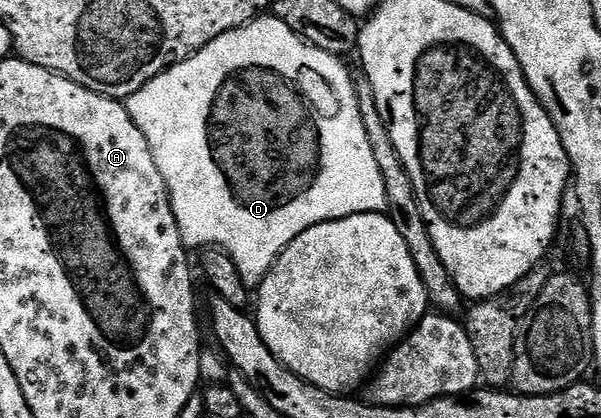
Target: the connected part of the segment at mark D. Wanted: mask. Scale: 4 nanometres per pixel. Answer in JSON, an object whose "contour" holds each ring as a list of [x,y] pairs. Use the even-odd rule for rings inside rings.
{"contour":[[[259,17],[234,31],[226,31],[199,51],[195,51],[183,63],[161,71],[155,79],[148,81],[148,85],[144,85],[125,100],[126,111],[132,121],[136,121],[140,133],[144,133],[148,149],[156,161],[156,169],[160,169],[160,177],[164,177],[166,192],[170,195],[170,204],[183,243],[190,249],[221,247],[230,254],[232,261],[236,261],[240,277],[251,289],[261,284],[262,278],[270,272],[280,253],[284,253],[284,249],[288,249],[288,245],[292,245],[292,241],[296,241],[300,233],[327,223],[330,219],[386,211],[384,177],[380,177],[380,168],[376,166],[376,153],[372,153],[372,145],[368,145],[368,133],[364,133],[364,121],[360,117],[360,105],[354,92],[354,79],[341,62],[343,60],[339,56],[306,42],[301,35],[288,29],[284,21],[273,17]]]}

